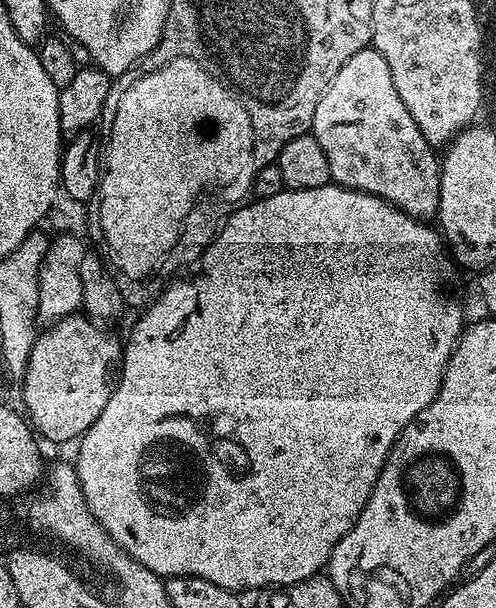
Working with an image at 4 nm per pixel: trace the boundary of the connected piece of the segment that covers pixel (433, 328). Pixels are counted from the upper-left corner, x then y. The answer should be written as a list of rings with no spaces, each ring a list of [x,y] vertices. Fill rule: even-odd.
[[[337,184],[308,188],[307,190],[287,188],[281,190],[276,196],[250,200],[239,206],[227,220],[218,239],[208,247],[201,257],[201,265],[206,265],[202,274],[195,273],[191,276],[187,286],[183,289],[178,288],[175,284],[167,285],[162,293],[146,306],[147,310],[135,320],[134,327],[130,330],[130,339],[127,340],[126,351],[122,354],[122,375],[119,378],[117,375],[116,385],[111,389],[108,404],[104,404],[104,412],[100,412],[100,416],[96,416],[96,420],[77,443],[77,446],[79,445],[78,459],[73,459],[72,462],[80,480],[80,488],[84,492],[84,500],[88,504],[92,516],[96,516],[96,520],[102,525],[106,535],[129,558],[134,558],[140,564],[144,564],[144,568],[148,568],[163,580],[176,576],[200,576],[200,580],[212,580],[212,584],[220,584],[220,588],[235,592],[243,592],[242,590],[257,592],[272,586],[296,584],[300,580],[315,577],[319,572],[327,569],[336,544],[340,544],[342,537],[356,524],[360,512],[364,512],[364,504],[368,504],[368,496],[372,496],[372,488],[376,484],[376,480],[388,460],[388,452],[396,444],[400,432],[404,432],[406,425],[417,414],[424,412],[424,408],[428,408],[428,404],[432,404],[432,400],[436,400],[442,387],[442,377],[446,371],[446,365],[453,356],[454,348],[458,345],[458,337],[462,335],[464,329],[462,302],[458,299],[457,278],[459,271],[444,245],[441,233],[433,225],[431,226],[421,218],[413,218],[404,211],[397,210],[383,198],[365,194],[362,190],[349,190]]]

